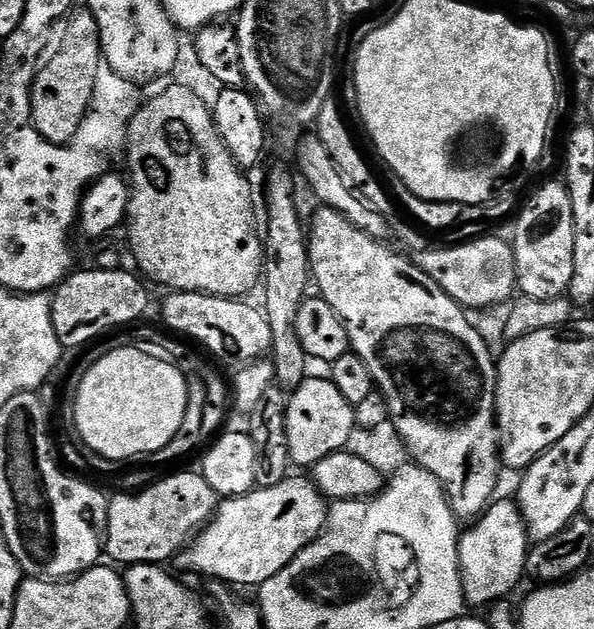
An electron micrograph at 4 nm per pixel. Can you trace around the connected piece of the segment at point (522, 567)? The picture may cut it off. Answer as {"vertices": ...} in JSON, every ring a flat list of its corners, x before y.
{"vertices":[[492,500,487,512,474,522,471,530,464,532,459,539,459,566,461,567,461,579,463,580,463,594,468,606,484,605,490,607,504,599,510,598,511,592,519,585,519,580,524,580,527,571,527,554,529,552,529,538,527,525,518,504,514,500]]}

